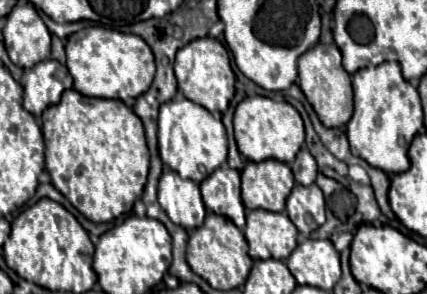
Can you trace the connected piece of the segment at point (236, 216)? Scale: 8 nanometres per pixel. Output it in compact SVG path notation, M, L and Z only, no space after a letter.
M230 166L216 168L200 182L202 200L214 214L224 214L238 228L244 228L244 204L240 198L240 172Z

